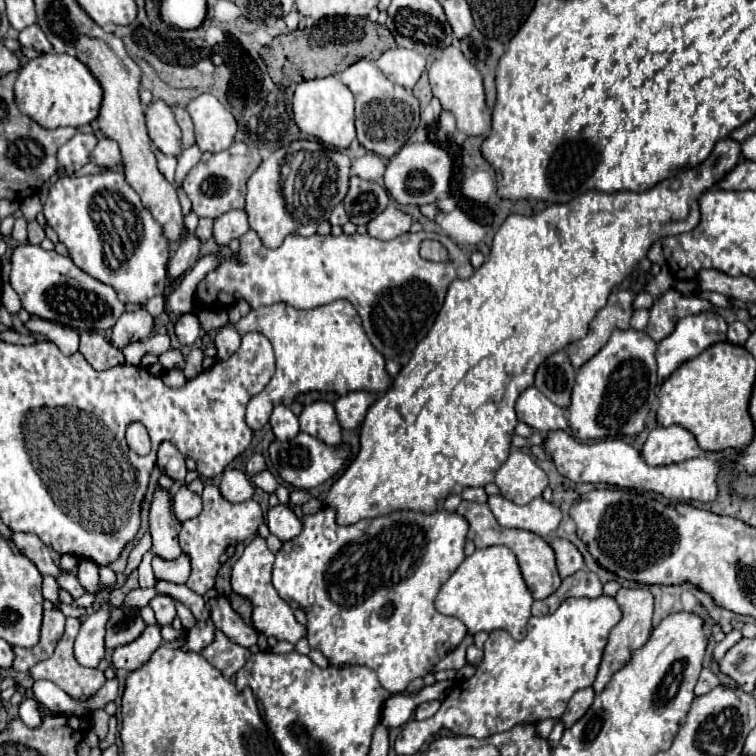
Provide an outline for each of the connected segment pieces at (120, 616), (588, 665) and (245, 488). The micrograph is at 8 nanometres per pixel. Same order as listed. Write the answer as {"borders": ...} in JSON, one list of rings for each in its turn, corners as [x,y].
{"borders":[[[[111,607],[107,621],[105,647],[115,649],[135,641],[145,629],[145,623],[137,607]]],[[[601,595],[601,599],[565,599],[553,615],[531,617],[523,641],[515,641],[501,629],[491,631],[483,645],[483,661],[477,665],[477,673],[453,685],[435,717],[427,721],[411,719],[403,725],[395,741],[397,755],[417,753],[441,729],[449,729],[455,735],[487,739],[519,723],[537,723],[549,717],[559,719],[571,695],[593,685],[609,631],[619,619],[621,609],[617,601]]],[[[237,469],[223,471],[223,479],[219,483],[219,493],[229,503],[241,503],[253,497],[253,485],[249,479],[245,479],[245,473]]]]}

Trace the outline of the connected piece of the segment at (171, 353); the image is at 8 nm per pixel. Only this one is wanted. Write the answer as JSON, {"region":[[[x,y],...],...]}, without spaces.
{"region":[[[169,349],[167,353],[159,355],[159,363],[163,365],[163,369],[171,369],[171,367],[183,367],[185,365],[185,355],[181,351]]]}

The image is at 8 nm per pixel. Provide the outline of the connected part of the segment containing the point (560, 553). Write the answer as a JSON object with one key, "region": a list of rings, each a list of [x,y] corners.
{"region":[[[555,537],[549,543],[551,543],[551,547],[557,555],[557,569],[559,569],[561,579],[565,579],[565,577],[577,573],[579,569],[583,569],[583,557],[573,543],[569,543],[565,539],[559,539],[559,537]]]}

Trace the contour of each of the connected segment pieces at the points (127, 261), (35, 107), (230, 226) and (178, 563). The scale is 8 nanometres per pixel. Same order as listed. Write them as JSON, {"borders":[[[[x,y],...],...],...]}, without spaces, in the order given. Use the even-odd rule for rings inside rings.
{"borders":[[[[103,171],[85,177],[59,179],[43,205],[43,215],[53,231],[69,249],[73,263],[111,285],[123,303],[147,303],[151,297],[165,291],[165,267],[169,261],[169,245],[161,235],[159,223],[145,211],[139,195],[125,181],[123,171]],[[119,217],[123,223],[141,223],[141,235],[121,233],[115,227],[103,227],[101,223],[115,223]]],[[[37,55],[19,69],[15,81],[15,103],[21,113],[29,115],[45,129],[79,127],[97,119],[101,107],[101,87],[89,69],[71,55]]],[[[243,209],[227,211],[225,215],[221,215],[215,221],[215,225],[213,225],[213,239],[217,241],[217,245],[229,245],[231,239],[239,239],[247,231],[249,231],[249,223],[247,223],[245,211]]],[[[181,555],[175,561],[165,561],[159,557],[153,557],[153,575],[159,581],[171,581],[171,583],[185,583],[189,579],[189,557]]]]}

